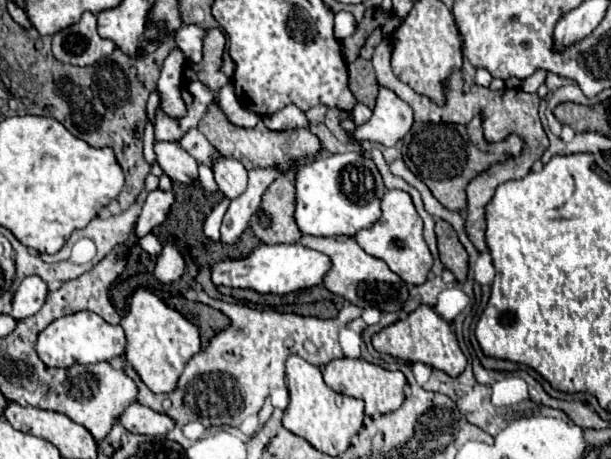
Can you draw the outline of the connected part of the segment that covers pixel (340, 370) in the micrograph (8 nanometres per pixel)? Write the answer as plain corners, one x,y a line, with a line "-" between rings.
340,358
340,360
334,360
330,364
326,364
322,368
322,374
324,374
324,382
344,394
344,396
352,396
352,398
360,398
364,400
366,404
366,414
368,416
374,416
374,414
388,414
388,412
394,412
402,406
404,402
404,386
406,386
406,376
400,372
400,370
384,370
382,366
376,366
376,364
370,364
366,360
352,360
352,358

